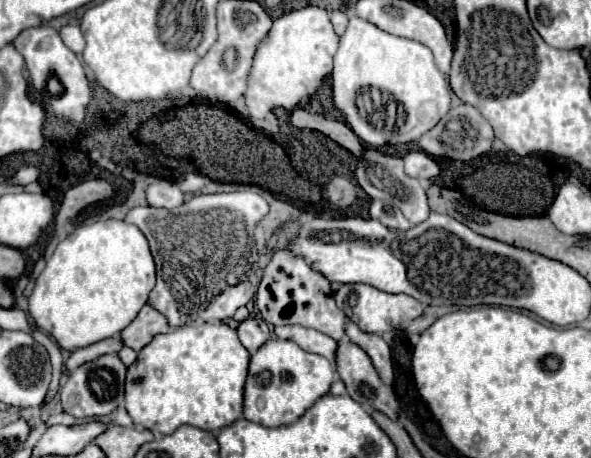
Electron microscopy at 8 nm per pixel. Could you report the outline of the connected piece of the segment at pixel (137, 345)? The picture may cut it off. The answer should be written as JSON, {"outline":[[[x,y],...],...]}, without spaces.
{"outline":[[[147,303],[139,311],[139,315],[119,333],[119,337],[125,347],[131,347],[133,351],[141,351],[149,341],[153,341],[155,335],[167,333],[167,331],[169,331],[169,323],[165,321],[165,317],[157,313],[153,305]]]}

